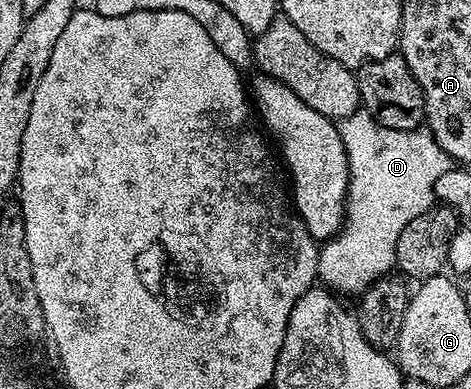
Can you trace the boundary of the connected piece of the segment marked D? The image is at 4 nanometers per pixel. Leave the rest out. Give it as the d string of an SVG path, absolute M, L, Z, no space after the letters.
M363 109L342 120L338 129L349 165L347 202L339 234L320 246L319 279L332 292L359 293L395 267L395 246L401 229L436 202L437 177L452 170L453 160L437 145L430 131L389 129Z

